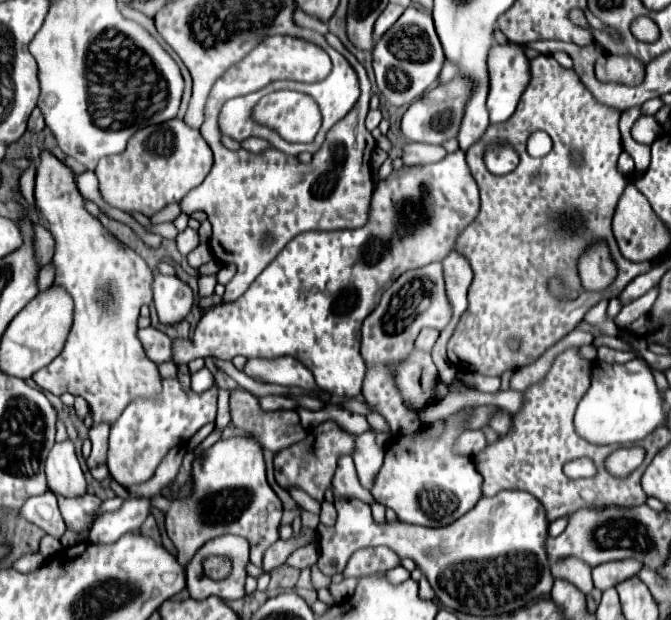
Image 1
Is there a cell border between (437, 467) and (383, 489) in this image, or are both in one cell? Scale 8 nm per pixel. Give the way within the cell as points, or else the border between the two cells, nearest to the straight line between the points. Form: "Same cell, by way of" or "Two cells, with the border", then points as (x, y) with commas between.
Same cell, by way of (407, 473)

